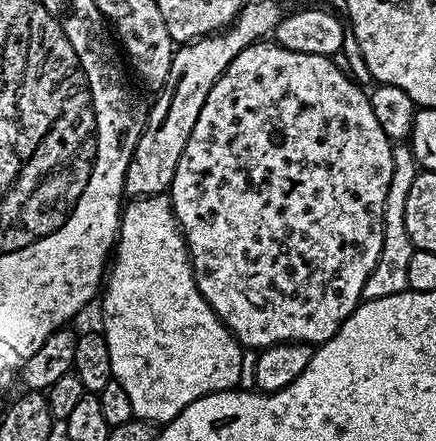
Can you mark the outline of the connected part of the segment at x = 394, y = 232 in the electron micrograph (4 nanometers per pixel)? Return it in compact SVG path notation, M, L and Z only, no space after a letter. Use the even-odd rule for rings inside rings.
M397 144L393 148L393 175L391 184L387 188L385 201L385 235L383 248L379 252L379 260L367 280L363 284L361 293L364 301L379 300L383 296L395 296L399 292L409 289L407 284L407 267L415 247L411 244L411 236L407 236L405 223L405 209L407 208L407 192L411 192L411 184L417 179L419 167L413 161L413 152L408 145Z

